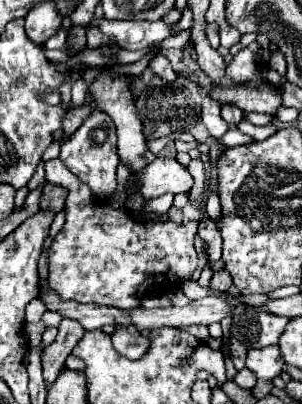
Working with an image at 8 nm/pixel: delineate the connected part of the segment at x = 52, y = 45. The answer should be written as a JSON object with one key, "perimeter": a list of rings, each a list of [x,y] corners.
{"perimeter":[[[60,27],[60,29],[56,31],[56,35],[53,35],[46,41],[44,47],[50,50],[64,50],[66,39],[66,31],[64,31],[64,27]]]}

